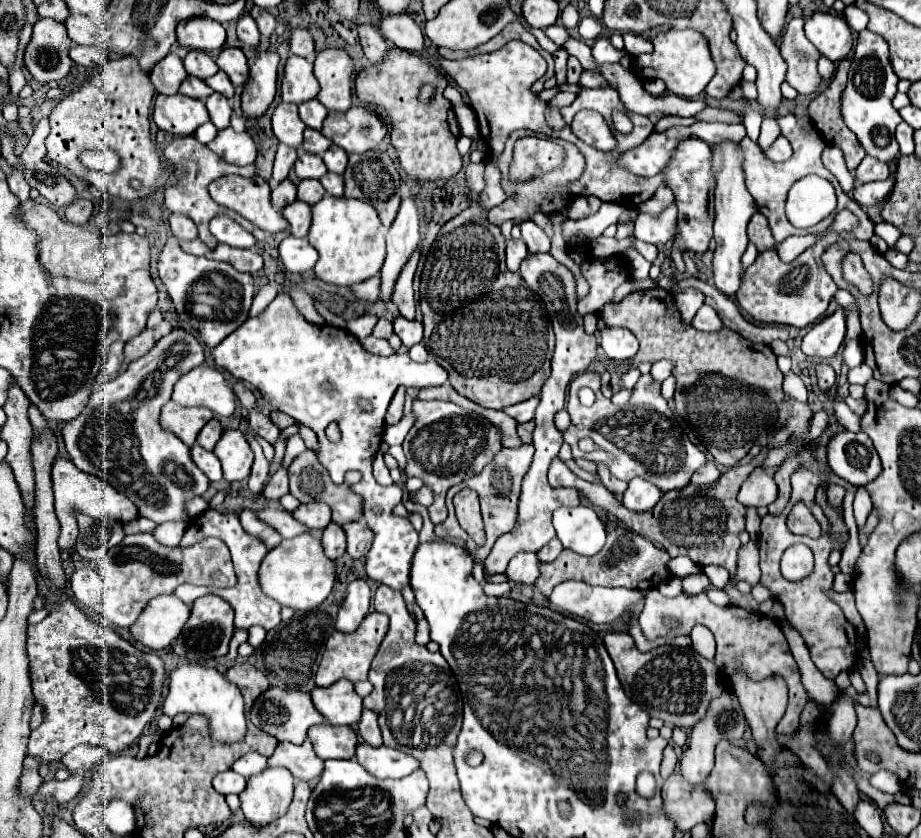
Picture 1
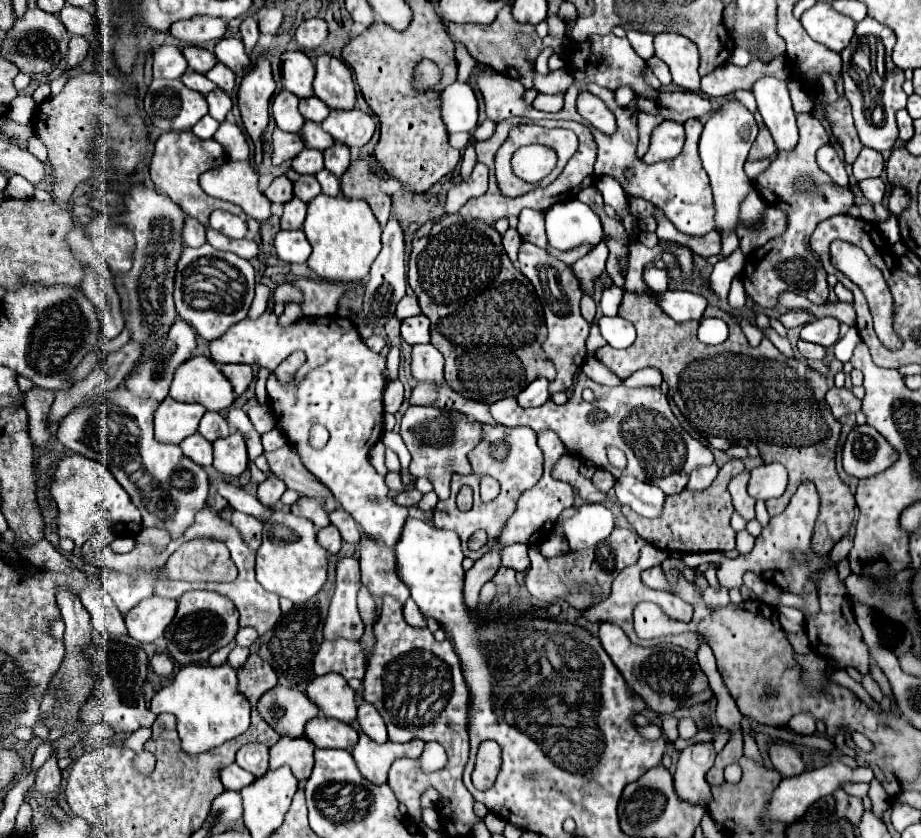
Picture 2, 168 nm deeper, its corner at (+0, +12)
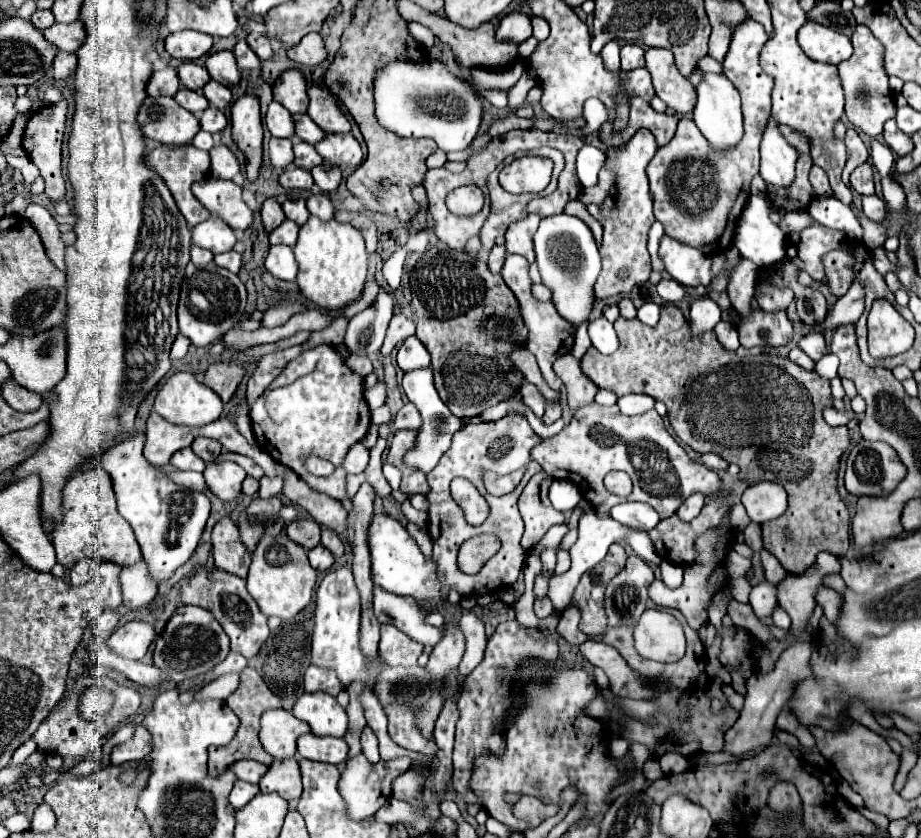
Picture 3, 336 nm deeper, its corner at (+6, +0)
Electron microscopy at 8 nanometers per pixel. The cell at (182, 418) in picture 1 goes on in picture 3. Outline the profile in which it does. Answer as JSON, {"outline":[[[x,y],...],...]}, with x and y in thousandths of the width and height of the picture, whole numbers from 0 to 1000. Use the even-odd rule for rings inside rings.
{"outline":[[[165,490],[159,502],[159,531],[156,543],[165,555],[182,555],[187,541],[206,533],[211,526],[211,514],[204,507],[189,507],[176,502],[176,498]]]}

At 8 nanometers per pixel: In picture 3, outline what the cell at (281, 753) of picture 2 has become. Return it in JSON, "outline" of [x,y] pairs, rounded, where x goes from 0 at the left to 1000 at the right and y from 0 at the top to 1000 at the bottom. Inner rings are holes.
{"outline":[[[319,903],[298,908],[280,937],[284,946],[300,944],[311,956],[324,953],[328,949],[328,922],[324,908]]]}

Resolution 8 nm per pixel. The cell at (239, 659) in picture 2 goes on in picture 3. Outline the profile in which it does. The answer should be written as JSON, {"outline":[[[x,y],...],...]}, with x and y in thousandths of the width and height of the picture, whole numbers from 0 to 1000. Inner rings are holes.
{"outline":[[[248,803],[248,805],[241,805],[237,808],[235,813],[226,815],[217,827],[215,827],[215,834],[224,834],[224,832],[237,832],[237,834],[245,834],[261,815],[261,805],[254,805],[254,803]]]}

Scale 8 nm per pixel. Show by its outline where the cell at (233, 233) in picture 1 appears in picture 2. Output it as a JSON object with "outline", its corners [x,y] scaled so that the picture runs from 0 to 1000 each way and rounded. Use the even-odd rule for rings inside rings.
{"outline":[[[232,252],[228,257],[228,266],[226,268],[230,273],[243,278],[250,285],[263,285],[263,283],[267,283],[267,276],[269,276],[267,266],[258,257],[252,257],[248,252]]]}

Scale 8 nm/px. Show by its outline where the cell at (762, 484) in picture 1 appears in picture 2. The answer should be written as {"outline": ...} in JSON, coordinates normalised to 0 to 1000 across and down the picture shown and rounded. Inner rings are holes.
{"outline":[[[847,553],[825,555],[825,557],[817,560],[812,588],[819,595],[834,598],[834,595],[847,593],[853,586],[853,576],[856,576],[856,564],[853,564],[851,555],[847,555]]]}

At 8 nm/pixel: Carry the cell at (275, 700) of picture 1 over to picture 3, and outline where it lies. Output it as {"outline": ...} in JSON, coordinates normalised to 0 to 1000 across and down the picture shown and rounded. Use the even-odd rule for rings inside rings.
{"outline":[[[293,846],[282,858],[282,884],[284,891],[298,906],[313,906],[321,901],[321,882],[334,875],[337,865],[321,858],[317,848]]]}

